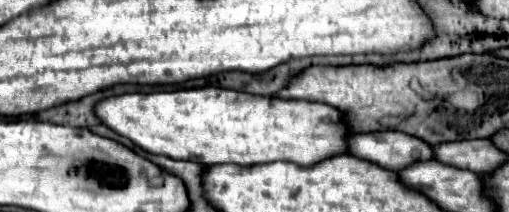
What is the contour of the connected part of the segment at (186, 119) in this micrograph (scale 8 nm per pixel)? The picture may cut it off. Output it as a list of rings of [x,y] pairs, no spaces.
[[[200,87],[200,89],[182,89],[182,91],[156,91],[156,93],[126,93],[120,97],[104,99],[96,105],[96,115],[100,121],[114,129],[118,135],[128,137],[132,143],[142,147],[148,153],[168,155],[172,159],[196,161],[202,165],[262,165],[270,161],[288,161],[308,167],[328,159],[328,155],[344,155],[344,139],[348,139],[350,129],[346,125],[344,113],[336,107],[310,101],[286,101],[280,97],[264,97],[242,93],[234,89],[220,87]]]

